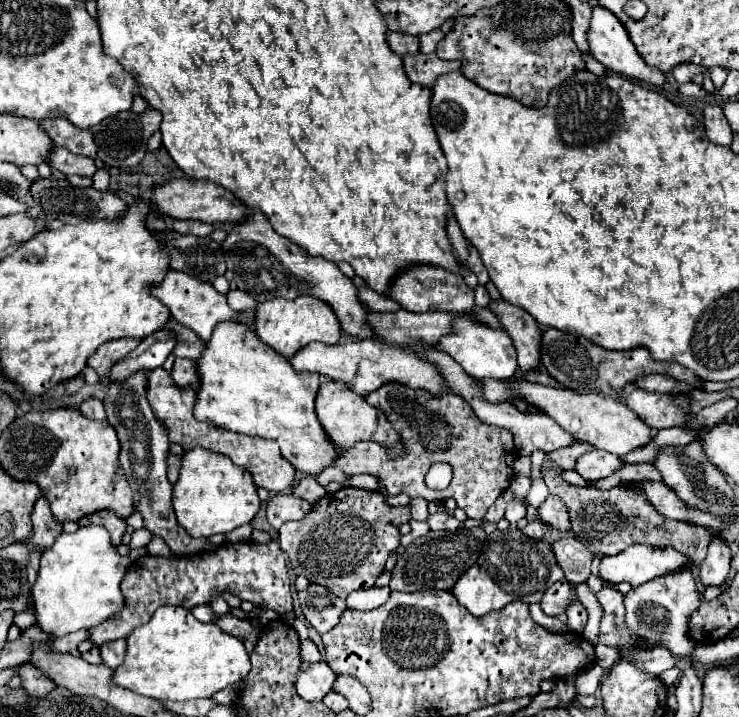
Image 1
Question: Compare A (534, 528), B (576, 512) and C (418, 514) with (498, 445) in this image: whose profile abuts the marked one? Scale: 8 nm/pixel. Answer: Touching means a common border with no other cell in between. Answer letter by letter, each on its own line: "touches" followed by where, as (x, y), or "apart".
A: apart
B: apart
C: touches (420, 498)

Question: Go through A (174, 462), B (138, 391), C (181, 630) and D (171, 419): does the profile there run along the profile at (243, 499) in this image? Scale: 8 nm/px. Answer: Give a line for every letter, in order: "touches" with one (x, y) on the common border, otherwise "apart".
A: touches (179, 471)
B: touches (177, 520)
C: apart
D: touches (229, 459)

